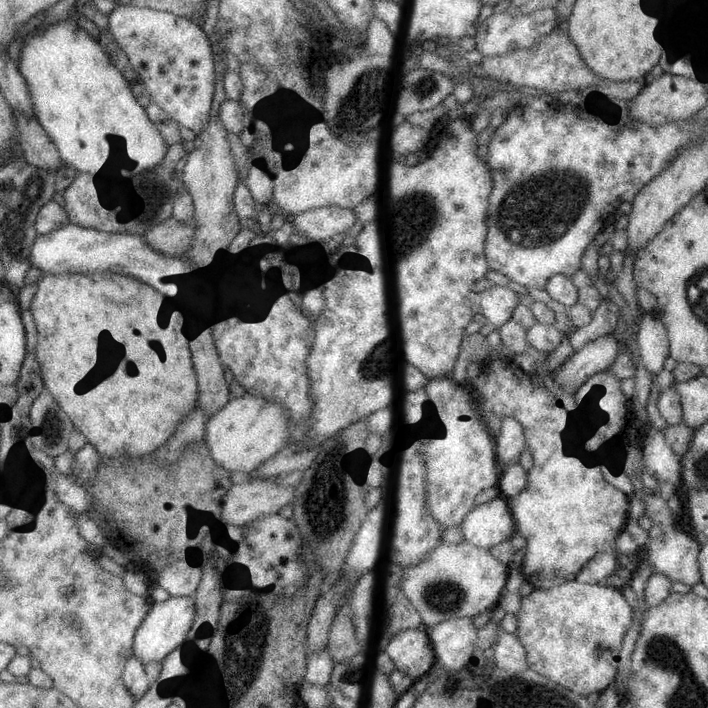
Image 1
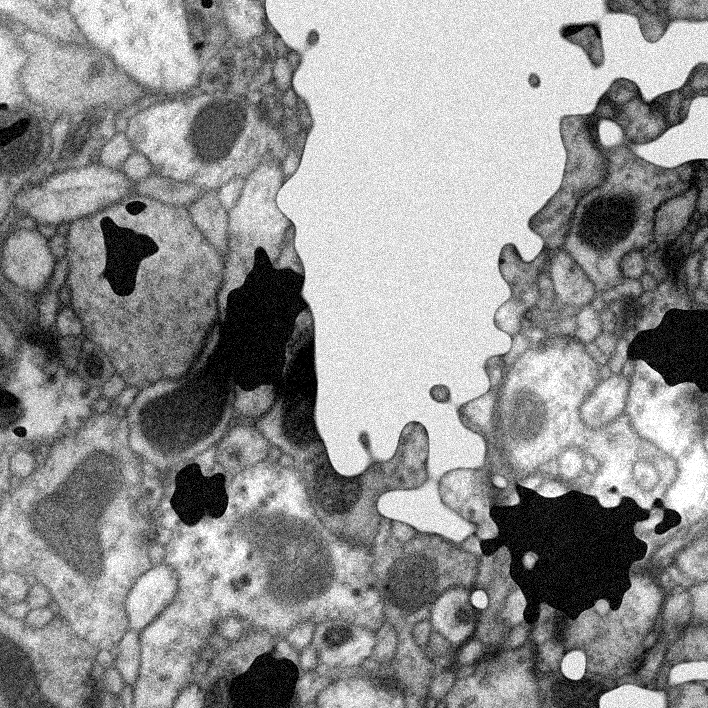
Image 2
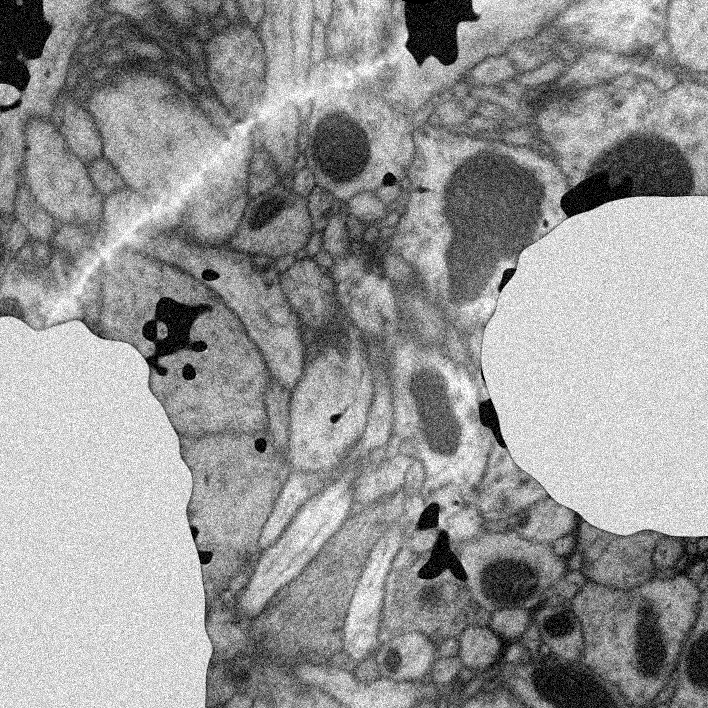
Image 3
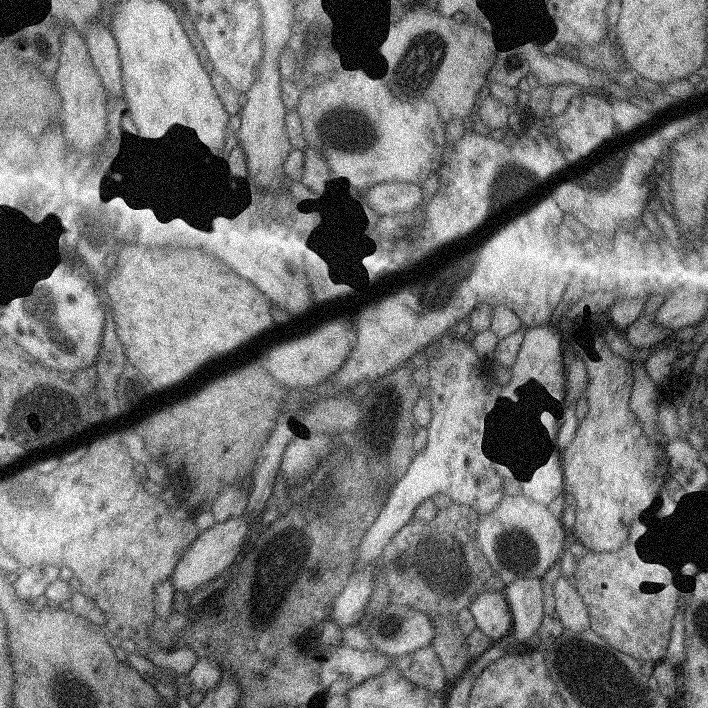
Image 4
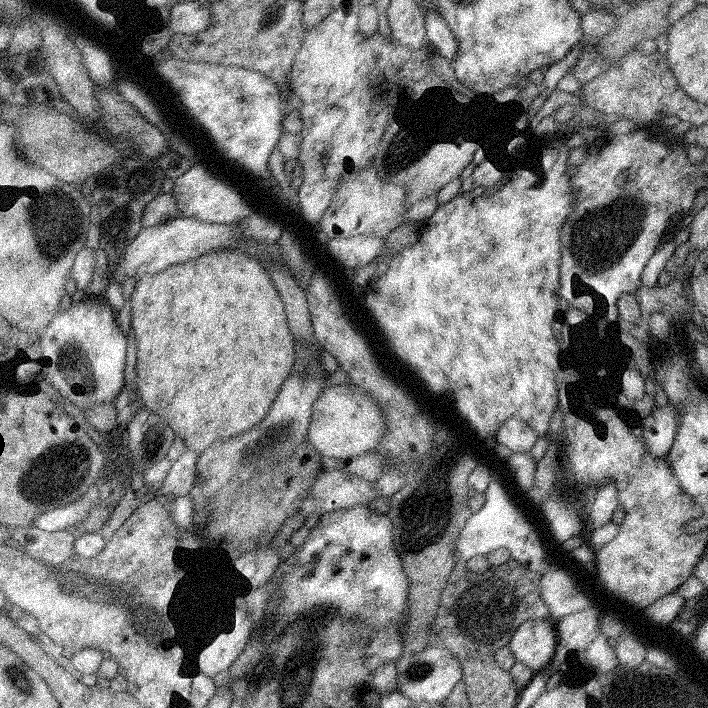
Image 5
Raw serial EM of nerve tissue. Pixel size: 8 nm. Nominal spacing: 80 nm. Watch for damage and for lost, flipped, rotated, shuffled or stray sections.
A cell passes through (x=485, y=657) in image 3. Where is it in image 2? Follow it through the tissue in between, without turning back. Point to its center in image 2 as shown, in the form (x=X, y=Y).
(x=454, y=612)

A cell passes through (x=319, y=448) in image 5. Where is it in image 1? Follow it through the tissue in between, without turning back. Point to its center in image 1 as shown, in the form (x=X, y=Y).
(x=244, y=433)

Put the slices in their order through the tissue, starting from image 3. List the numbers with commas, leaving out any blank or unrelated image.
3, 4, 1, 5, 2

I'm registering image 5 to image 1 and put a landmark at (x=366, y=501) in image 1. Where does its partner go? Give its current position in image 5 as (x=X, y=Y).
(x=467, y=509)

